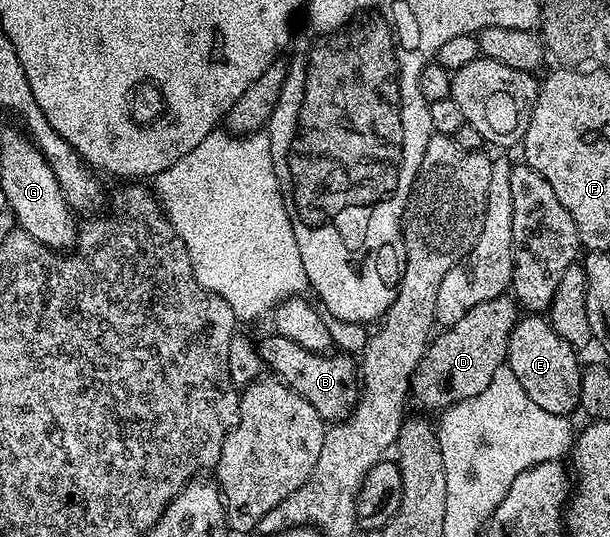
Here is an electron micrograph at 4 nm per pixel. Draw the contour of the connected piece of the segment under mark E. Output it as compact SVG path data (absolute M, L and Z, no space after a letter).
M523 316L509 336L505 366L513 372L513 376L517 376L521 388L525 388L529 400L533 400L537 408L571 416L579 410L581 376L584 371L575 354L578 354L576 347L571 346L567 340L561 340L546 317Z

